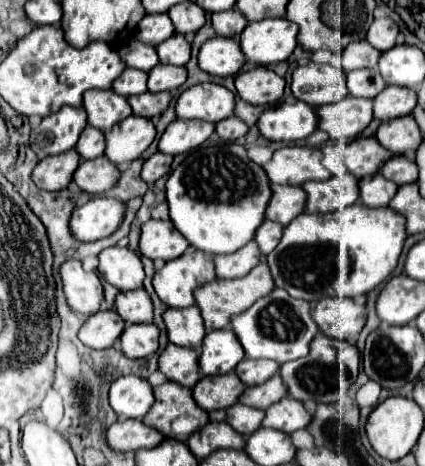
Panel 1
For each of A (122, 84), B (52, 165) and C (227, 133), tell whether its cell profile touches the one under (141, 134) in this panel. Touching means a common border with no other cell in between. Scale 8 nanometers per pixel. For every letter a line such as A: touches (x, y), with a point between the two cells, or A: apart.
A: apart
B: apart
C: apart

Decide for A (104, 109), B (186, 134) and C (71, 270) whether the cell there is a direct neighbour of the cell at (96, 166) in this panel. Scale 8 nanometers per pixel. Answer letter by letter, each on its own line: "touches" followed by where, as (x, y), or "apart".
A: apart
B: apart
C: apart

